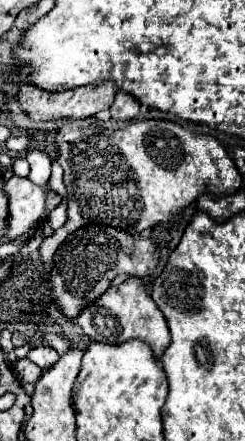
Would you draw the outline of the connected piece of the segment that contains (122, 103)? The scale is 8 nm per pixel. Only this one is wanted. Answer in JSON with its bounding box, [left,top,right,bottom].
[109,93,139,121]

